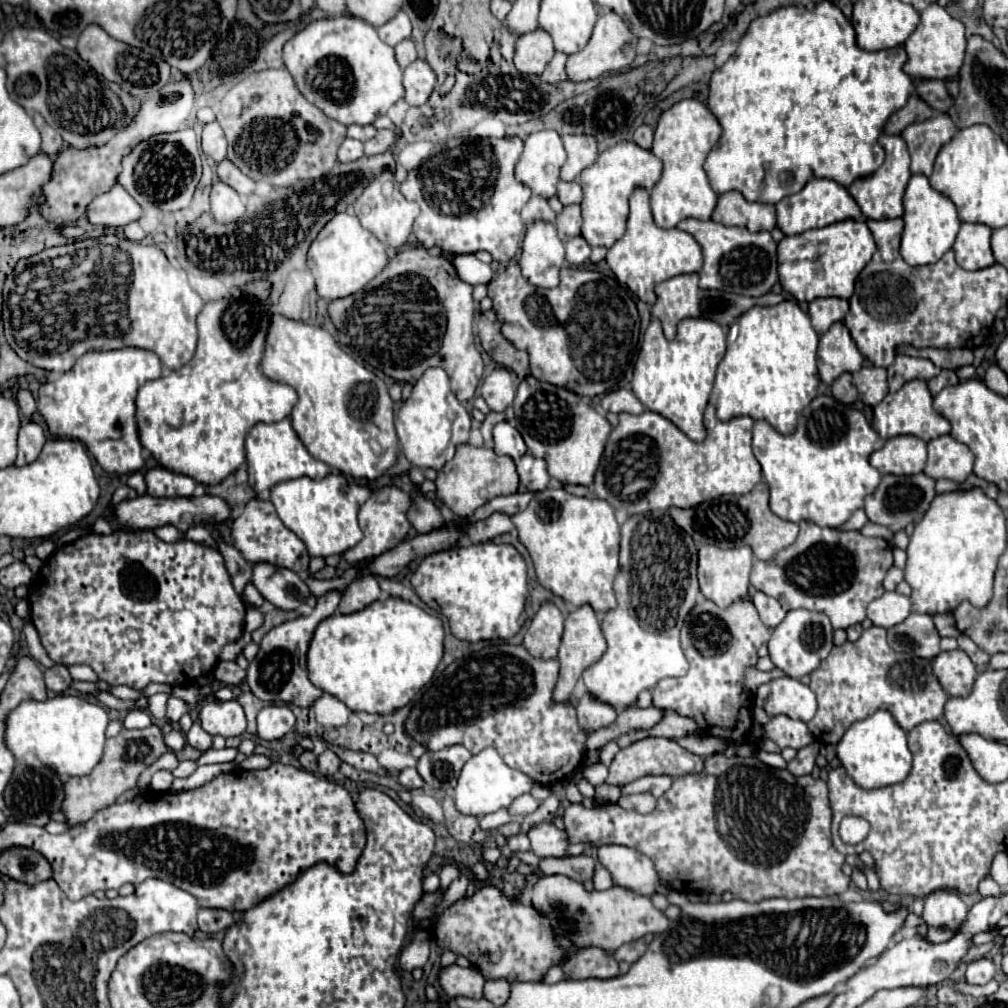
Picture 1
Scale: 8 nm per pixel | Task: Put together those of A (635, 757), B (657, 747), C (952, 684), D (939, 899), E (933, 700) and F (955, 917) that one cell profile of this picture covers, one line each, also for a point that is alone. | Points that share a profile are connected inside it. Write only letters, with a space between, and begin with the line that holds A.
A B
C
D F
E

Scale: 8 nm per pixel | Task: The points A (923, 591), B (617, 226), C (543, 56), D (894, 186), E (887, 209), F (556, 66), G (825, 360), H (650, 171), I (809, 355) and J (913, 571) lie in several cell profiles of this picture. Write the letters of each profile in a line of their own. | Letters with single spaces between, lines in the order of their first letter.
A J
B H
C
D E
F
G
I

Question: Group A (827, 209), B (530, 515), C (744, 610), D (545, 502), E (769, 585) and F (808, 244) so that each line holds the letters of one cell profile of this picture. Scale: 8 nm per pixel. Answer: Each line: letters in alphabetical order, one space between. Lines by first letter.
A
B D
C
E
F

